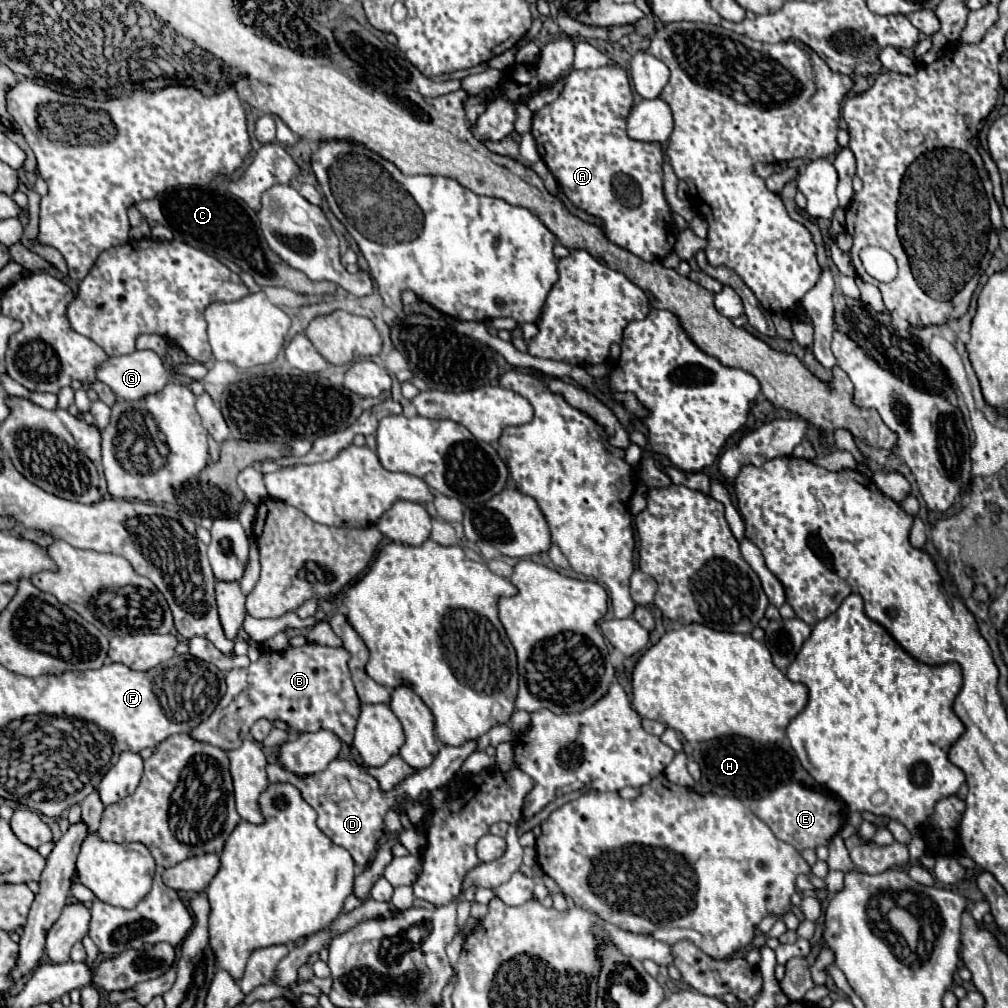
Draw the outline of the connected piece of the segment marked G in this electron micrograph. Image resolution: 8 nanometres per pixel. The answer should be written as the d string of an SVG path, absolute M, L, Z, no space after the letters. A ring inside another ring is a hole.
M133 351L123 357L109 357L95 371L95 379L107 385L117 399L125 399L125 401L141 401L147 395L161 391L171 379L171 375L173 373L163 365L163 361L153 351Z

